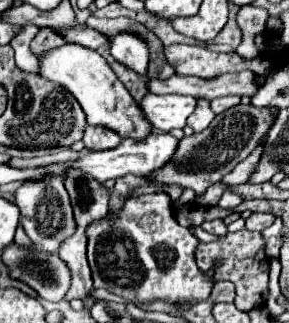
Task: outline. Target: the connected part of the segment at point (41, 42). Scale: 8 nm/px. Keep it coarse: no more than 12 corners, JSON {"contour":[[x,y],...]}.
{"contour":[[50,27],[32,39],[32,53],[42,55],[66,39]]}

